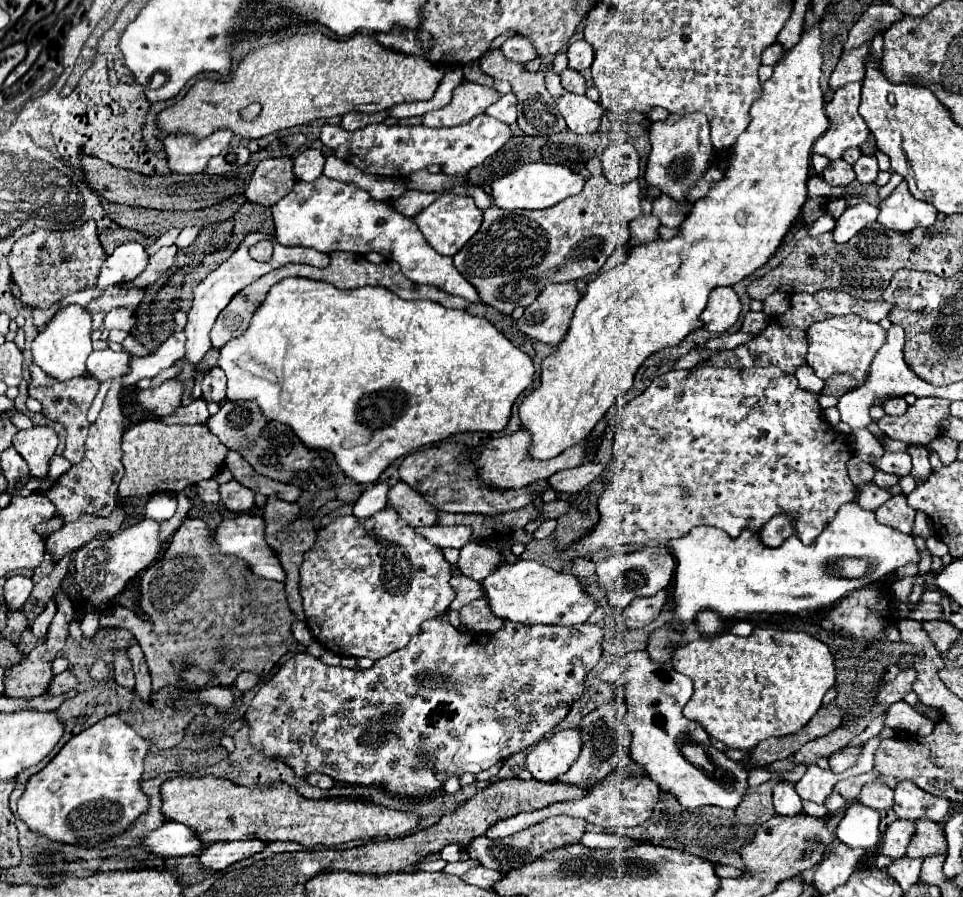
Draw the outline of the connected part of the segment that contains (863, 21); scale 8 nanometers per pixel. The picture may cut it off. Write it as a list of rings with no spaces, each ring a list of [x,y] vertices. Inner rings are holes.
[[[872,4],[864,10],[860,20],[848,32],[848,40],[842,52],[850,52],[864,42],[870,42],[876,32],[884,32],[892,22],[900,20],[902,14],[892,4]]]

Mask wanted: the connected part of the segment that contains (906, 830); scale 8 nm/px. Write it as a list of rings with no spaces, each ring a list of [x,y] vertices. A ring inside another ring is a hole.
[[[896,820],[888,826],[886,838],[882,840],[882,854],[890,858],[902,858],[906,856],[906,848],[912,840],[912,832],[916,832],[914,820]]]

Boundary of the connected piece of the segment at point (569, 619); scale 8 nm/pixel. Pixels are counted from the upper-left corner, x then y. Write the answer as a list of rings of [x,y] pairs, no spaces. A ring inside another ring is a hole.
[[[518,560],[516,564],[500,564],[500,568],[482,580],[486,598],[498,618],[520,624],[560,624],[574,626],[588,620],[596,610],[596,598],[588,594],[578,576],[562,574],[536,560]]]

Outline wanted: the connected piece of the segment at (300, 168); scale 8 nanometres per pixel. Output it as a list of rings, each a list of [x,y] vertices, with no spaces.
[[[304,150],[294,160],[294,176],[298,180],[316,180],[324,168],[324,156],[320,150]]]

